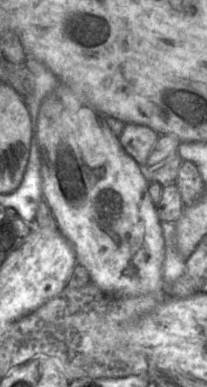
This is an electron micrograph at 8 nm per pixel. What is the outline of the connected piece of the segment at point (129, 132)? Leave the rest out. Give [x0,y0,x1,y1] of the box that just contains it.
[119,123,159,168]

